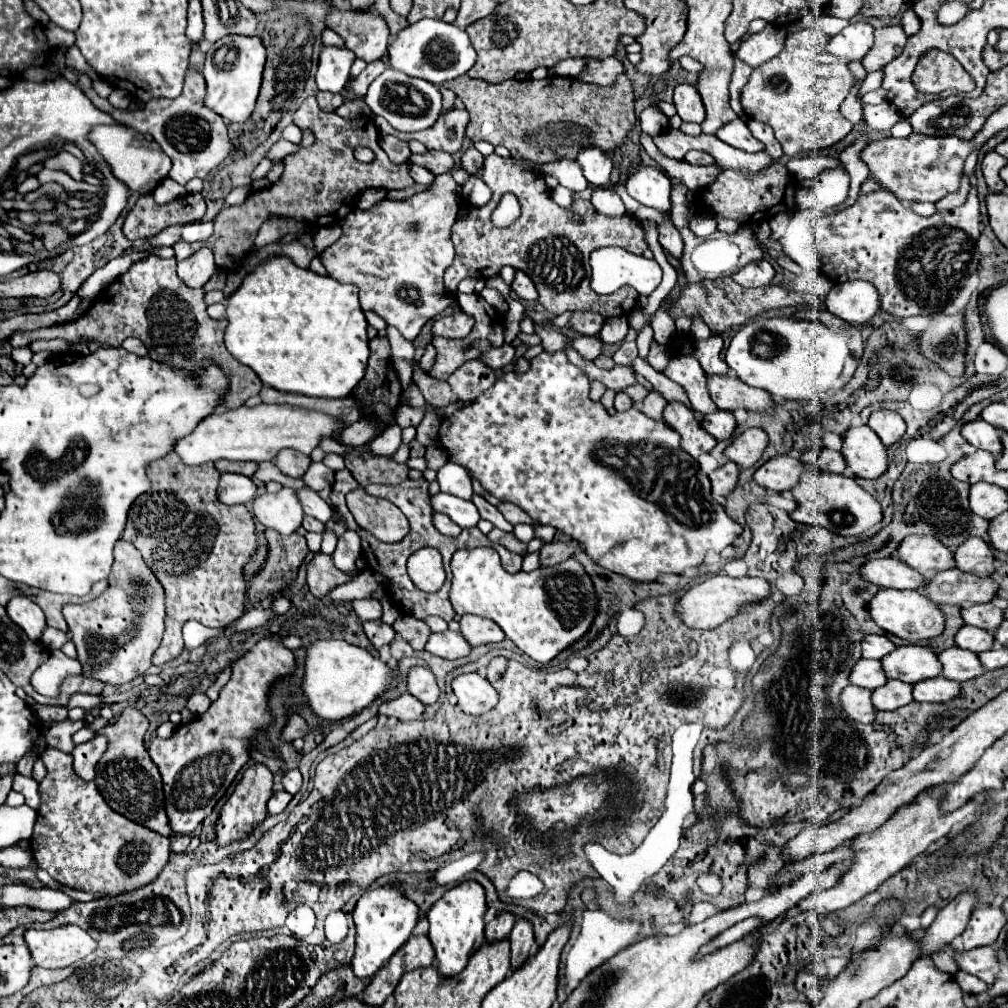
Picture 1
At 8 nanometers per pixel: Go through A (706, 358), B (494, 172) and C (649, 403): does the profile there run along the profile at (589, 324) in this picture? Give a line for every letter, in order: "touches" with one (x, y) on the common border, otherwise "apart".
A: apart
B: touches (591, 312)
C: apart

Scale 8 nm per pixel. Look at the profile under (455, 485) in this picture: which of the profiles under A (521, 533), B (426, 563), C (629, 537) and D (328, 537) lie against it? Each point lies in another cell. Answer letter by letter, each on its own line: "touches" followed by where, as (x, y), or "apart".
A: apart
B: apart
C: touches (458, 464)
D: apart

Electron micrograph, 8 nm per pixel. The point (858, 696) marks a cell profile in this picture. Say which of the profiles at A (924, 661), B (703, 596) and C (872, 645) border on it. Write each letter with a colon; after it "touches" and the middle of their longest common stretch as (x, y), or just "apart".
A: apart
B: apart
C: apart

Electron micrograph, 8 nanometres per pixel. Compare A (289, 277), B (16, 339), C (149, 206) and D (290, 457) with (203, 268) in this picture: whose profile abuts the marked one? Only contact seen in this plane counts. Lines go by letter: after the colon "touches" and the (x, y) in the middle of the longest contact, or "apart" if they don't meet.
A: apart
B: touches (183, 280)
C: apart
D: apart

